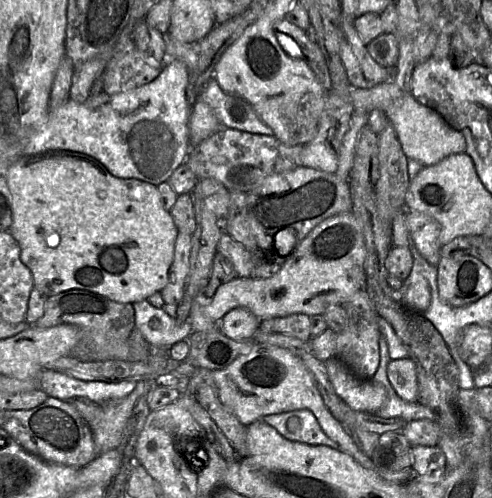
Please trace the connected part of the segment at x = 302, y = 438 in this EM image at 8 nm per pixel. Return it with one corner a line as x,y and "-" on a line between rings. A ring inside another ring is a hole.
308,409
266,415
261,420
288,440
339,449
338,444
325,434
315,415

